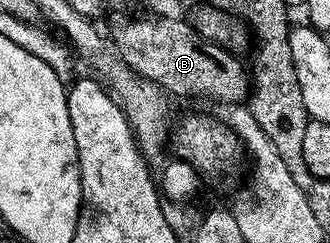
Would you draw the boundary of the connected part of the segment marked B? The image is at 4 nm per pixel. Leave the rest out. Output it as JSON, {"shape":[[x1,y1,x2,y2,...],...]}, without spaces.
{"shape":[[117,17,110,23,109,31,112,46,121,61,127,63,141,78,155,82,159,88,164,89,174,98,206,97,209,101,222,101,222,106,228,107,242,104,251,92,251,77,246,66,244,69,237,62,240,60,222,45,216,45,200,37,189,25,188,20,176,21,173,17,147,17,145,19]]}

